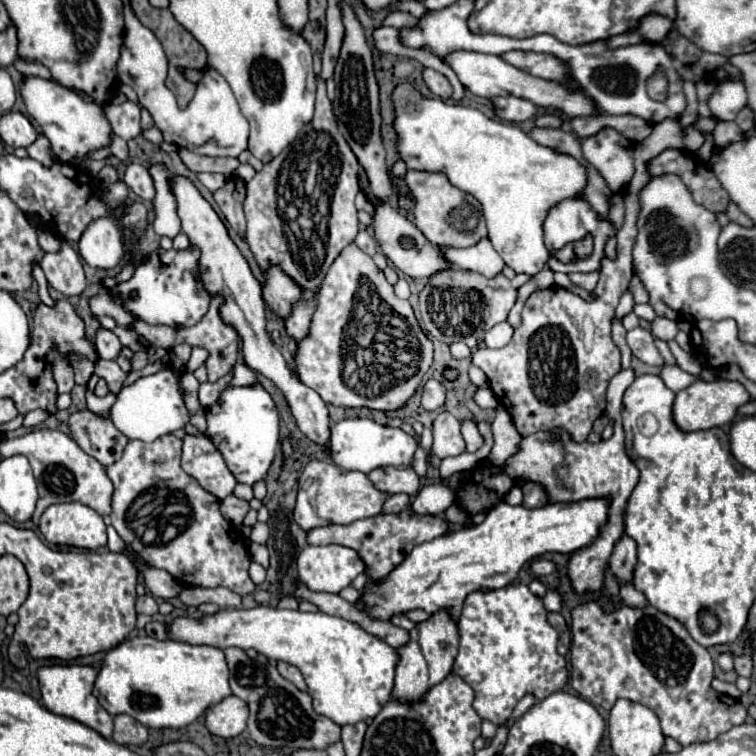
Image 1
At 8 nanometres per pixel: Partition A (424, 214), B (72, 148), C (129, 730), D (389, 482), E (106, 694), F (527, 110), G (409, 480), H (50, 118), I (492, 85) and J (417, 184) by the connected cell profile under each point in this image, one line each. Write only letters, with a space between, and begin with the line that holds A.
A J
B H
C
D G
E
F
I

